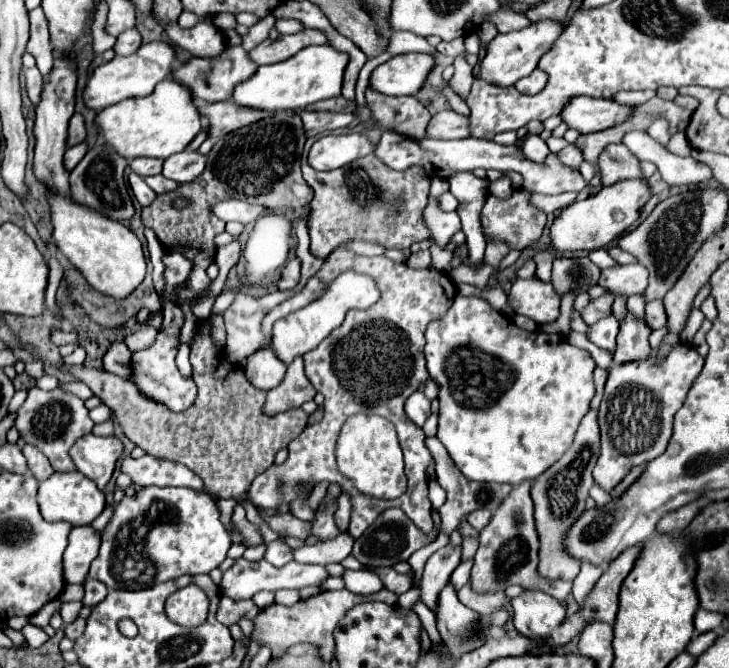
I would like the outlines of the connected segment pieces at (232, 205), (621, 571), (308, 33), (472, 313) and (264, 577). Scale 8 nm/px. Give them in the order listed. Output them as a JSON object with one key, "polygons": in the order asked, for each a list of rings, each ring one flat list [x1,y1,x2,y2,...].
{"polygons":[[[222,201,218,205,212,207,214,215,220,217,222,221,238,221,242,225,248,225,248,223,256,223,264,213,268,213,264,207,260,205,250,205,250,203,244,203,244,201]],[[636,545,628,551,624,551,616,561,612,561,612,565,606,567,604,575,598,579,592,593,588,595,584,609,580,609,576,615,572,615,570,619,564,621,564,625,560,627,560,633,552,637,550,645,568,643,574,635,578,635,582,631,582,627,588,621,606,621,610,625,614,623,616,613,618,613,620,587,622,587,624,579,628,577,628,573,634,569,634,563,636,563,640,551,642,551,642,545]],[[304,29,296,35,280,35,276,41,262,41,258,47,254,47,248,55,256,65,272,65,290,59,300,49,308,45,324,45,328,43,328,37,324,37,324,31,320,29]],[[456,295,448,313,428,323,424,356,428,373,438,385,438,439,470,481,510,483,532,481,554,465,572,445,582,417,594,397,594,359,560,335,528,333,480,297]],[[238,559,222,577,222,583,220,583,220,593,230,597,230,599,250,599,254,593,258,591,278,591,278,589,302,589,302,587,308,587,308,585,314,585,314,587,320,587,326,579,328,579,328,571,324,565,304,565,304,563,298,563,298,561,290,561,288,565,284,567,274,567,270,565,268,561,258,561,258,563,252,563,252,561,246,561,246,559]]]}

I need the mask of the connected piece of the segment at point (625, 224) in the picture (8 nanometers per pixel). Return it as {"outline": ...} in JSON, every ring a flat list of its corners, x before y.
{"outline":[[626,179,610,187,602,187,598,193,584,201,574,201,554,219,550,227,550,241,556,251,578,251,578,249,602,249,618,239,640,215,642,205,650,199,650,189,640,179]]}

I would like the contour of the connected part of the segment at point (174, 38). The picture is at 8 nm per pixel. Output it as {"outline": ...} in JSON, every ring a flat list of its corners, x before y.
{"outline":[[162,21,158,23,164,27,170,43,188,51,194,57,216,57,222,53,222,49,226,49,224,33,220,33,220,29,214,27,212,23,200,23,200,27,192,29,182,29,178,23,172,25,164,25]]}

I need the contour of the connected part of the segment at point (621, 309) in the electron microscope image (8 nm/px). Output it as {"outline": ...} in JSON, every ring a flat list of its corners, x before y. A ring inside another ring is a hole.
{"outline":[[618,294,615,295,612,311,615,317,618,319,619,323,622,319,624,319,627,313,626,301,627,298,625,296]]}

